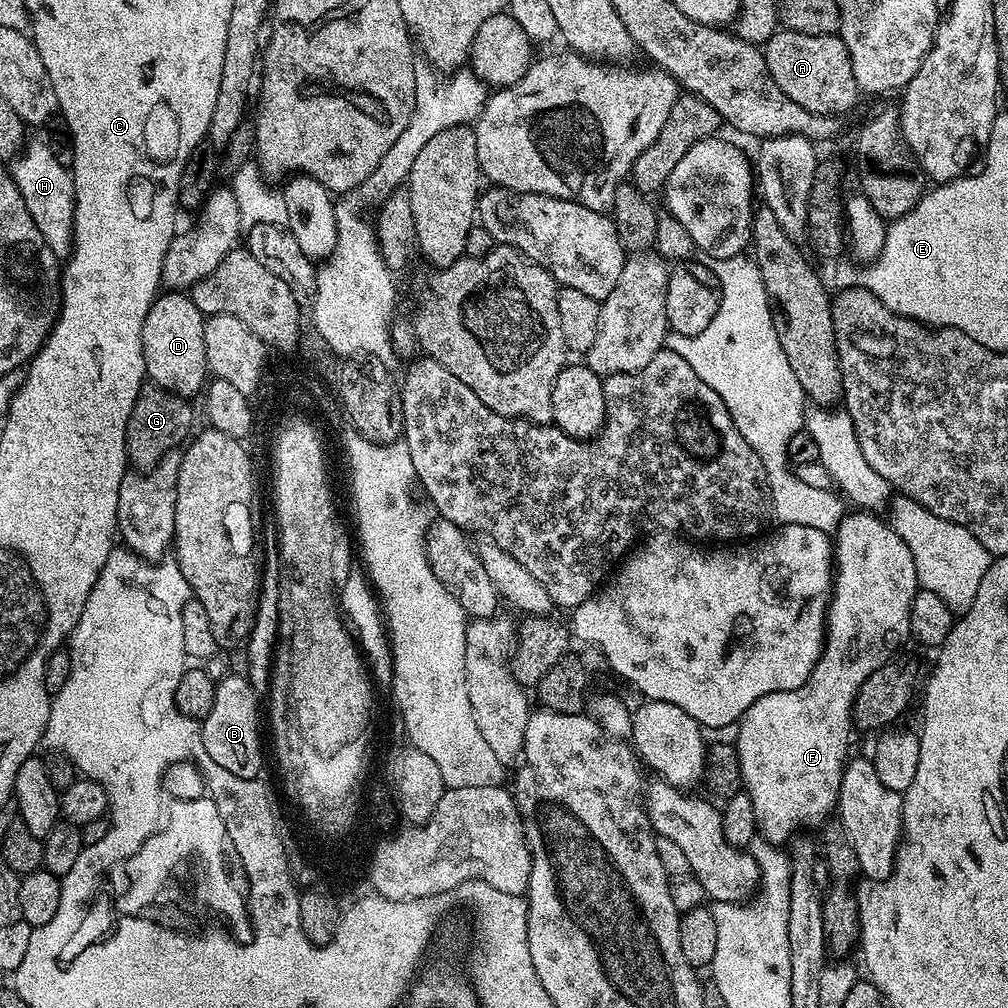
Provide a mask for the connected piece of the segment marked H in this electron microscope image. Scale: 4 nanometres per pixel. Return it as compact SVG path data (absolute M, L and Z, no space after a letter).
M29 139L22 151L11 161L12 180L22 194L22 202L26 202L26 210L30 210L30 218L34 218L34 226L38 226L38 234L46 238L46 246L57 258L67 257L72 250L72 223L74 222L74 182L69 165L58 162L54 158L51 143Z

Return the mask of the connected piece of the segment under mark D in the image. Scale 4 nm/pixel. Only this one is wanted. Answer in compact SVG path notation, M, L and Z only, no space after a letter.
M180 290L157 295L146 314L146 322L142 322L144 370L151 383L181 398L192 398L196 391L199 393L205 387L210 376L206 362L205 319L204 313L194 306L191 295Z

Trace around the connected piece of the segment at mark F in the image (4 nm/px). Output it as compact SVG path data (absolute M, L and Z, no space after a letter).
M863 510L849 511L834 533L833 598L826 621L824 650L802 686L789 692L766 694L740 717L735 742L740 759L743 791L751 798L759 835L784 846L801 830L823 825L833 815L840 798L844 765L850 759L848 739L854 733L852 707L862 682L870 678L912 636L910 610L920 588L914 558L887 519Z

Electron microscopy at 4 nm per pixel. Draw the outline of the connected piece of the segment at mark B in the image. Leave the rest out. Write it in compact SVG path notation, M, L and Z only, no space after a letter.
M230 674L216 681L214 690L214 706L210 706L210 714L202 722L200 733L206 746L206 754L222 766L222 770L230 770L230 774L241 776L244 780L255 780L261 775L260 767L264 764L264 752L260 749L260 712L262 716L262 700L254 694L248 677L244 674Z

